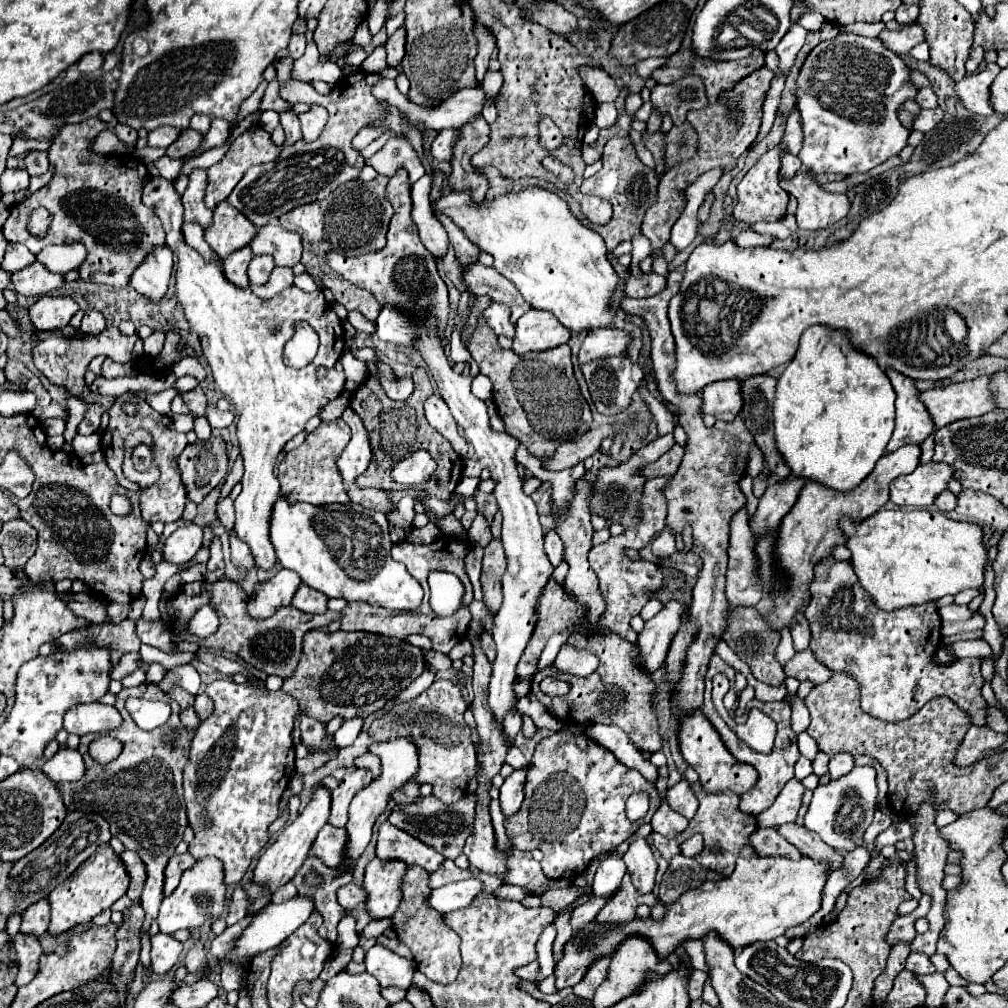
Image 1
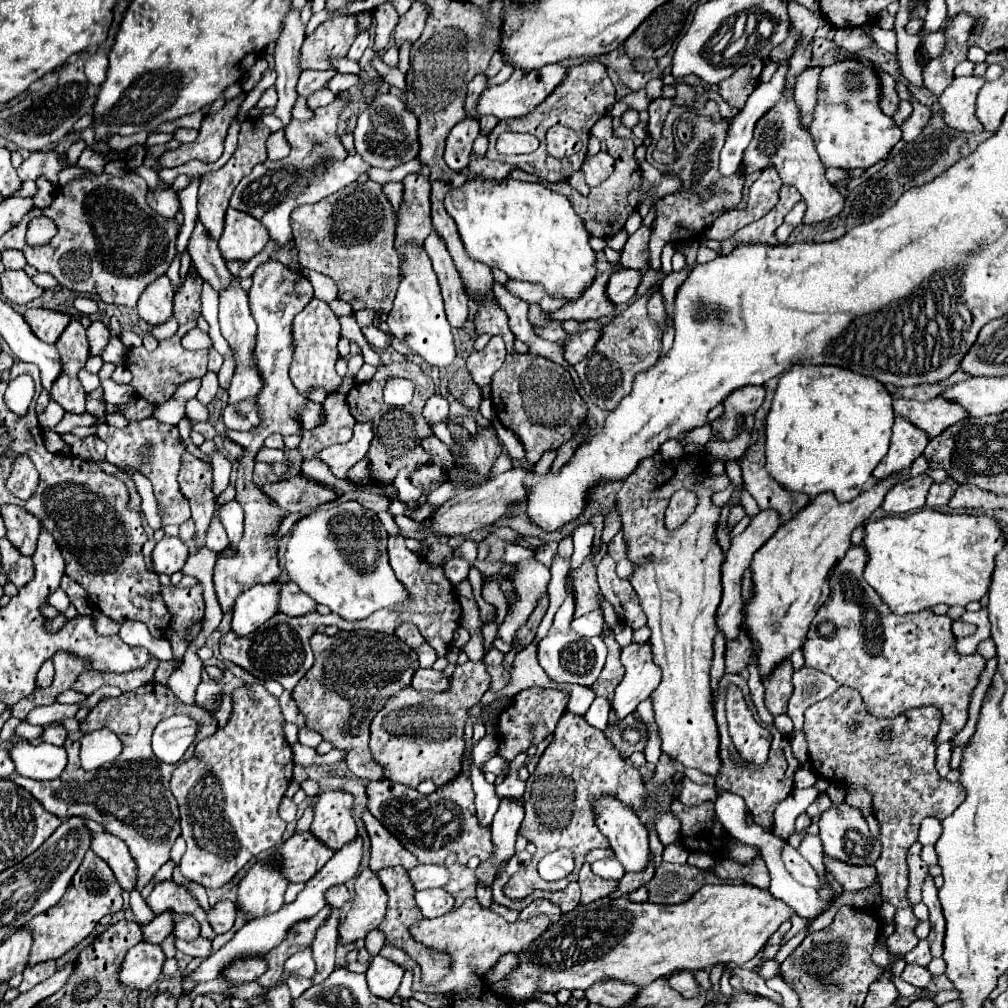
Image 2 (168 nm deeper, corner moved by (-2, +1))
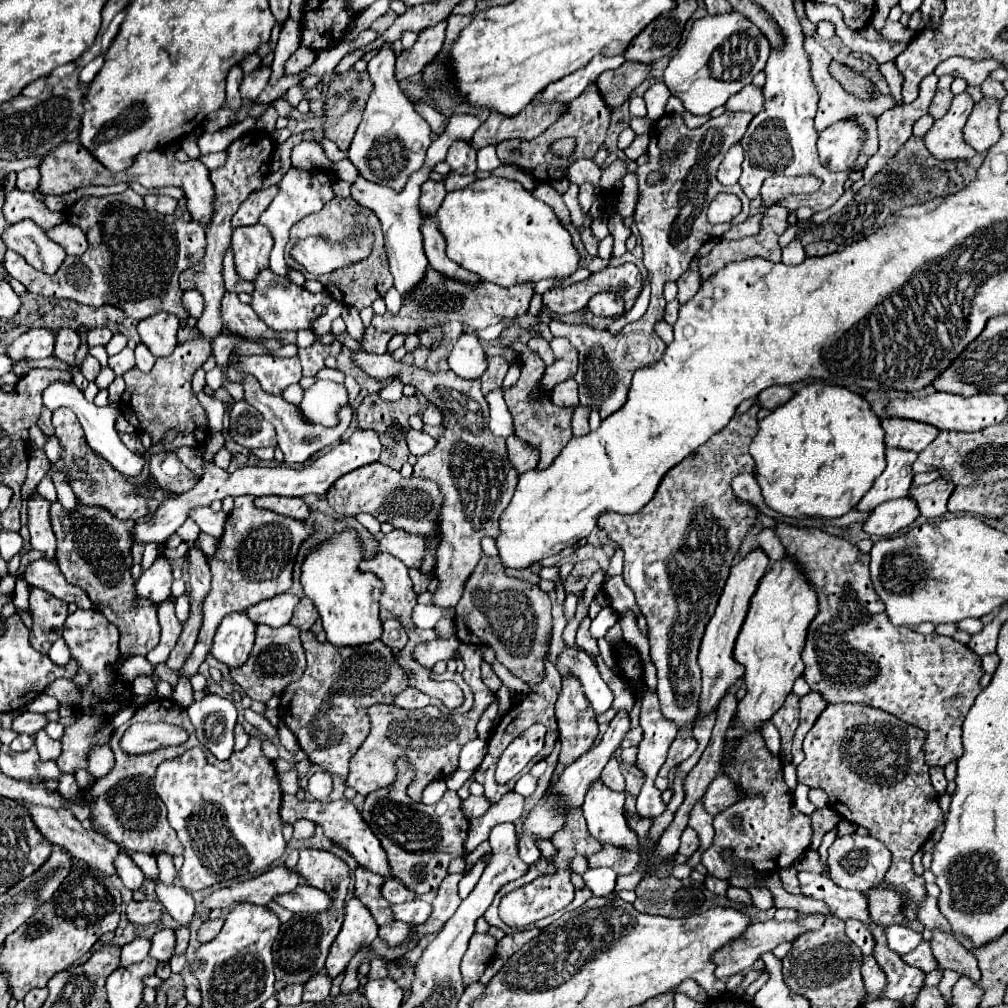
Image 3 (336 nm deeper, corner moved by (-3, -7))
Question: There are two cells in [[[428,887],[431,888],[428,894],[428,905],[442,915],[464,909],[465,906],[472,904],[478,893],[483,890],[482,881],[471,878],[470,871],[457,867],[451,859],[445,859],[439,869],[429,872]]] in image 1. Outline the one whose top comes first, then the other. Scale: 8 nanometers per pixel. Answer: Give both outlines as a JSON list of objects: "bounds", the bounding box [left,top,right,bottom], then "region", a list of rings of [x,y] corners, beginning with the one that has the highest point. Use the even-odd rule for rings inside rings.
[{"bounds":[428,859,471,889],"region":[[[445,859],[436,871],[429,872],[428,887],[437,889],[456,881],[463,881],[471,878],[470,871],[457,867],[453,860]]]},{"bounds":[428,879,482,915],"region":[[[478,879],[456,881],[437,889],[431,889],[428,894],[428,905],[438,913],[446,915],[446,913],[464,909],[465,906],[472,904],[482,890],[482,881]]]}]

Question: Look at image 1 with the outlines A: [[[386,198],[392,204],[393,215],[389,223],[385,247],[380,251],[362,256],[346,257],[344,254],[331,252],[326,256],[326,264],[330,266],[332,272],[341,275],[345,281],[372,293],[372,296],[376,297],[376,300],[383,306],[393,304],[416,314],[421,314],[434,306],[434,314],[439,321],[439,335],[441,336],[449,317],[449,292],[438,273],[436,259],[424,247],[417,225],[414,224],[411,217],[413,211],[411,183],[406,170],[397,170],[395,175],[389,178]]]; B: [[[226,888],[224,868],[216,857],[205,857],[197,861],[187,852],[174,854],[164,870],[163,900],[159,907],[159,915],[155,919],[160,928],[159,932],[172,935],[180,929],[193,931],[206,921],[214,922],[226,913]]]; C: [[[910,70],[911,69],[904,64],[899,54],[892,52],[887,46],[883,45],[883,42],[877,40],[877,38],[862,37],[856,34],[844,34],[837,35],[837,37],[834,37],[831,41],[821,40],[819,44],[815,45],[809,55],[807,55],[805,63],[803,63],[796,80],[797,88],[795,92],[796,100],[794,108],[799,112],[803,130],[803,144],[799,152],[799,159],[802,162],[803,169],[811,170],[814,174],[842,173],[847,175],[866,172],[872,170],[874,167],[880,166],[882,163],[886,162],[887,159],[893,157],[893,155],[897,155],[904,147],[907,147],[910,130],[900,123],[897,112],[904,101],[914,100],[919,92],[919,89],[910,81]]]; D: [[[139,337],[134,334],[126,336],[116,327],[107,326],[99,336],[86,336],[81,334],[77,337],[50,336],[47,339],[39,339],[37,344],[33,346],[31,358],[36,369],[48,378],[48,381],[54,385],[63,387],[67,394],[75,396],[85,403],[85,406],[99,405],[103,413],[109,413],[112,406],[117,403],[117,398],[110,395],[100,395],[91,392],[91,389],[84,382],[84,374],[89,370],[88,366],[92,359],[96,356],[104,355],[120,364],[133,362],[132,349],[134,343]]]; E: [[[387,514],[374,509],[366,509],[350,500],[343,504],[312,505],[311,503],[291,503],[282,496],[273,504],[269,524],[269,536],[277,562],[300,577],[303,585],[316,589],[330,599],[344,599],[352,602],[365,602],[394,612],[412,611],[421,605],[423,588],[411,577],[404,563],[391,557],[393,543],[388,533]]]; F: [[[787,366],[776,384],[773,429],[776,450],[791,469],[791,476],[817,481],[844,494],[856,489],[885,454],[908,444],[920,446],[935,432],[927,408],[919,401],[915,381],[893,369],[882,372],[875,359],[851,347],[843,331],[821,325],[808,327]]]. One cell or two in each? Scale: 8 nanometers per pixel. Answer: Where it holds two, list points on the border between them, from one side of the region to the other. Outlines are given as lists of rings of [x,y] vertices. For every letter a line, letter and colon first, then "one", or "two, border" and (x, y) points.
A: one
B: two, border (195, 860), (192, 866), (181, 875), (179, 883), (173, 891), (163, 898)
C: one
D: one
E: one
F: two, border (885, 371), (895, 395), (894, 427), (884, 449), (885, 453)

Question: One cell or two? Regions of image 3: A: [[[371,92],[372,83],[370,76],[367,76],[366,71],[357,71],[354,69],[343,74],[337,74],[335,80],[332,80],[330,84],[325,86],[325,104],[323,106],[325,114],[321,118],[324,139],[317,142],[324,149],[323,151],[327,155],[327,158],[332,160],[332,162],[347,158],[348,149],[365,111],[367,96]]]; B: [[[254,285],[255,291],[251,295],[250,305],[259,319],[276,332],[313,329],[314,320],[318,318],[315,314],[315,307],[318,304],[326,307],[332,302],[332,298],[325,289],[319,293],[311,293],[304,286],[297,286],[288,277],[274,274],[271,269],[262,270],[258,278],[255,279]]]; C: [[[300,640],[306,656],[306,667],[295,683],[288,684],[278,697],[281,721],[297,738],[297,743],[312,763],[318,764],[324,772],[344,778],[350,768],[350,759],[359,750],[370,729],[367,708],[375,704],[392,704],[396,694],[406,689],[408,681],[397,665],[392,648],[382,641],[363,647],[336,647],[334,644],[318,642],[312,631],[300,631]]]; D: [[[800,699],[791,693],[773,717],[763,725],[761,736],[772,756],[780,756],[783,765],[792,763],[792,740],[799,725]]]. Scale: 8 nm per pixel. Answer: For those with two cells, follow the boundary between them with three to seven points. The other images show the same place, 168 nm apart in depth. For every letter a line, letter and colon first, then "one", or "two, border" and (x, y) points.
A: two, border (324, 138), (330, 139), (340, 149), (347, 150)
B: one
C: one
D: two, border (770, 721), (779, 735), (780, 755)

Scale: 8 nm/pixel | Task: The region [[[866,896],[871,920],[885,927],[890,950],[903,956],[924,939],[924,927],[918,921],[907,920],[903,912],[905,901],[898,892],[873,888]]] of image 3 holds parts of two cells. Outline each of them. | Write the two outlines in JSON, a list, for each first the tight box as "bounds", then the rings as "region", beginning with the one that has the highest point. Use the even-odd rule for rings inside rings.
[{"bounds":[866,888,924,933],"region":[[[873,888],[866,893],[868,911],[874,924],[886,927],[892,924],[910,927],[917,933],[924,933],[924,927],[918,921],[908,921],[903,912],[904,899],[898,892]]]},{"bounds":[885,924,924,956],"region":[[[896,924],[886,926],[885,933],[890,950],[897,952],[900,956],[911,952],[911,949],[915,949],[916,945],[919,945],[920,941],[924,939],[922,933]]]}]

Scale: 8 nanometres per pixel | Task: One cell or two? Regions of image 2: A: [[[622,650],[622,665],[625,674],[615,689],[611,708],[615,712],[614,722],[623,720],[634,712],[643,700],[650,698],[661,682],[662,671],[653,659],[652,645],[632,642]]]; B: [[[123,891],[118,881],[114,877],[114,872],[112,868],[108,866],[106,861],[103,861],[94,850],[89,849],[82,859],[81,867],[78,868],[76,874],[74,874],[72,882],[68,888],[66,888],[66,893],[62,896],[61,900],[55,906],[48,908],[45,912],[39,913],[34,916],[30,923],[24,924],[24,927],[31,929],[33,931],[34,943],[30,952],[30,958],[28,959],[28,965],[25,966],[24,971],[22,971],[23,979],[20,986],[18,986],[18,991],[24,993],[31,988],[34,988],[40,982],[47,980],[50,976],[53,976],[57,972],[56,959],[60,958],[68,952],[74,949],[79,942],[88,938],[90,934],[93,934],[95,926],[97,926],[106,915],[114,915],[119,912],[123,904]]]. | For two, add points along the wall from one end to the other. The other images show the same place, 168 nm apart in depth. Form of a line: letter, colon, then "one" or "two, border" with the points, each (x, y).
A: one
B: two, border (55, 961), (53, 959), (46, 959), (28, 965)

